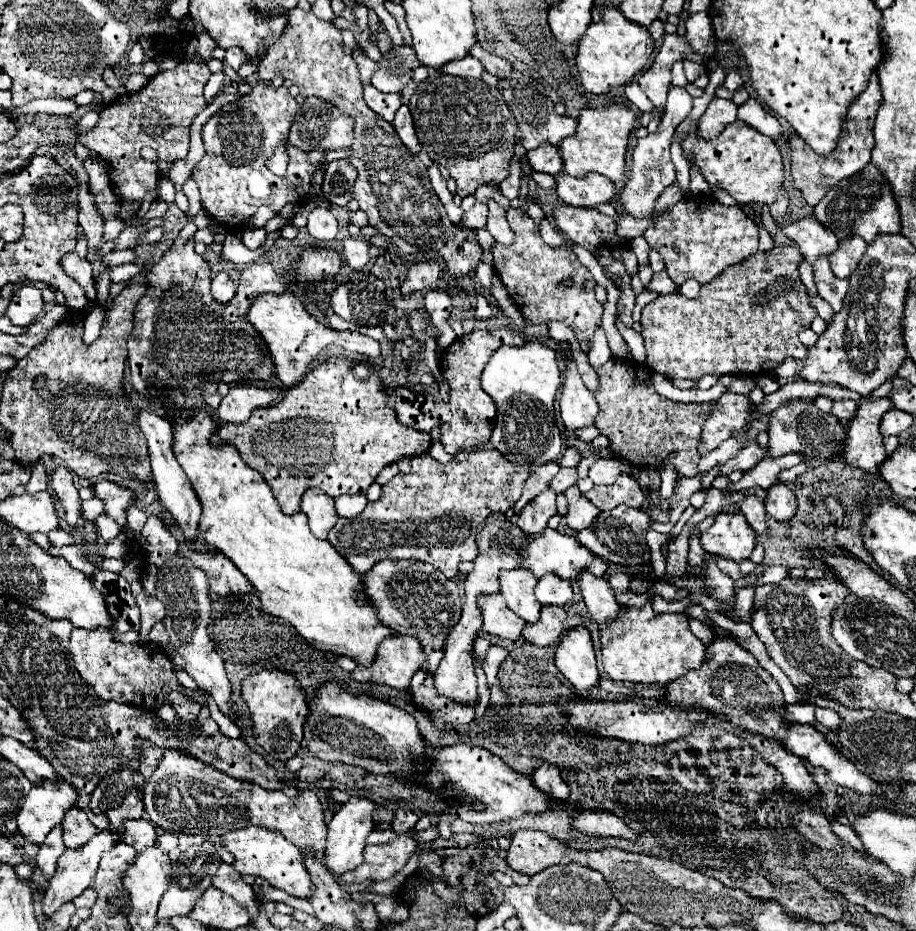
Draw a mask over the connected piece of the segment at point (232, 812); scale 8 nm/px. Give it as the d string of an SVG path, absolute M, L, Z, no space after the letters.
M166 750L158 770L146 782L144 812L150 822L170 832L200 834L208 840L212 840L212 836L216 840L216 836L252 824L268 830L278 830L284 834L286 840L290 840L298 848L314 846L318 852L318 860L324 860L326 824L324 824L324 808L316 792L302 790L296 798L288 798L284 792L264 790L258 784L232 778L176 750Z

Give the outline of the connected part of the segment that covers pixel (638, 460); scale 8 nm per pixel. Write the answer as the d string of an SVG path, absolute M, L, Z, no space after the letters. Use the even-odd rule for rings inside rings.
M610 358L596 372L600 386L594 394L600 412L594 418L594 426L610 440L612 456L636 468L662 468L674 456L672 464L680 476L696 476L700 460L696 448L702 424L710 416L710 410L714 410L714 402L682 404L660 396L652 384L652 370L628 358Z

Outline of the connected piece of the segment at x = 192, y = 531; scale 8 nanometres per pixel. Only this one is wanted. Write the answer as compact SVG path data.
M148 410L138 414L138 424L148 440L148 450L150 450L150 458L152 458L152 474L154 474L154 484L156 484L158 494L160 494L160 502L172 514L174 522L182 528L184 538L188 542L196 542L198 522L200 522L202 510L200 510L198 498L190 486L190 480L186 478L184 470L180 468L180 464L176 462L176 458L172 454L172 426L164 416L160 416L156 412L148 412Z

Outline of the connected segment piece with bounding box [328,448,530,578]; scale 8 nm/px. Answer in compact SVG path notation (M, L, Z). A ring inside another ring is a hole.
M480 448L472 452L454 454L452 462L440 464L430 454L422 454L412 458L412 472L398 474L388 484L382 486L382 496L376 502L368 502L368 506L356 518L338 518L336 526L328 534L328 542L340 552L354 572L368 572L378 560L420 560L430 562L436 570L440 570L446 578L454 578L458 574L458 564L464 560L474 560L478 556L476 546L476 528L482 524L492 512L510 510L522 494L522 486L530 476L528 464L512 464L494 448Z

